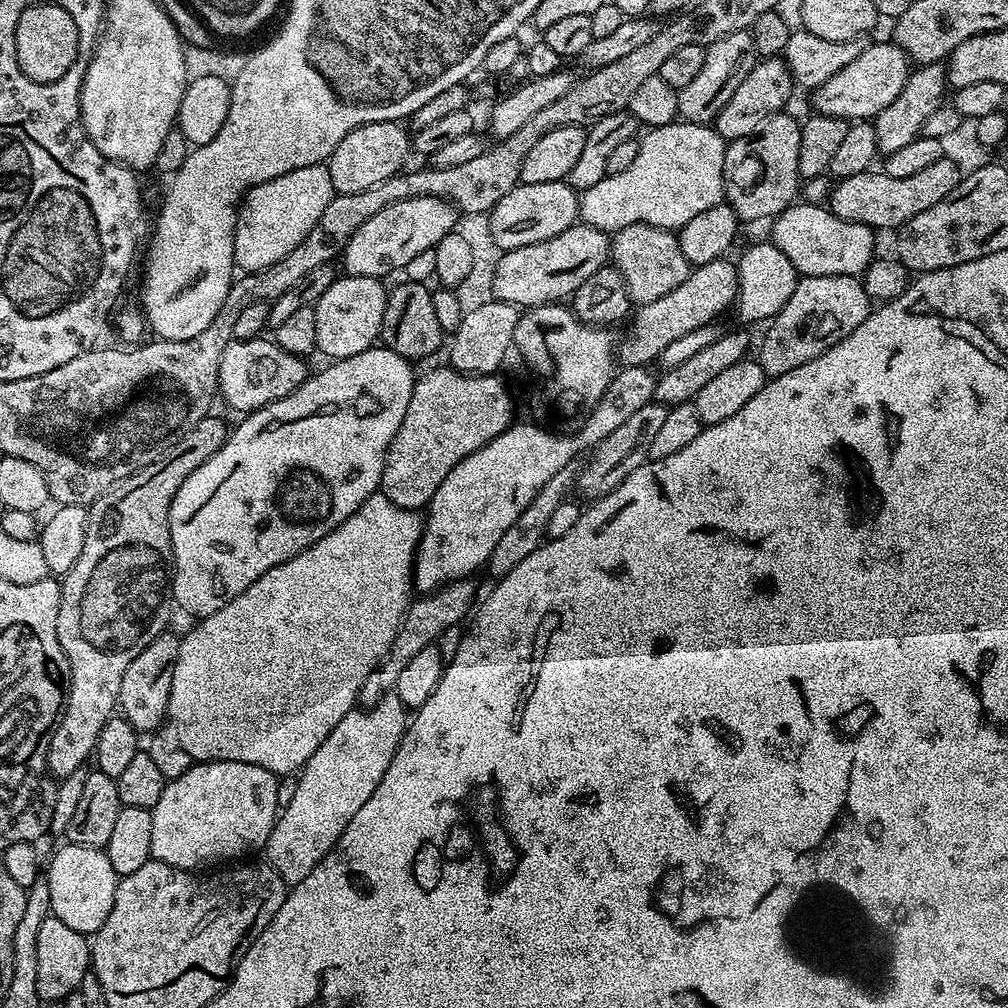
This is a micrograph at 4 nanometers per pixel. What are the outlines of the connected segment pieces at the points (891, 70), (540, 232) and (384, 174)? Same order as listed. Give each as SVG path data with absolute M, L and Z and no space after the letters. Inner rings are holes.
M869 43L862 50L862 54L858 54L858 58L850 62L850 66L838 70L834 78L829 78L826 82L822 82L822 86L814 89L811 96L812 104L816 108L813 109L819 115L833 116L839 120L871 121L882 110L886 110L886 106L890 106L890 102L898 98L898 94L902 94L902 86L906 86L909 71L909 58L897 44Z
M563 180L541 184L517 184L502 202L498 202L488 213L490 232L494 241L507 250L518 246L530 246L534 242L546 242L554 234L571 228L580 214L580 197L576 189Z
M383 120L350 130L350 134L338 142L334 154L326 162L333 193L358 194L358 190L378 186L378 182L386 182L386 178L401 171L405 167L404 159L410 153L410 132L404 126L394 120Z

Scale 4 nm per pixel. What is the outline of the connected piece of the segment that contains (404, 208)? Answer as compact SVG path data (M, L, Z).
M433 196L406 198L378 210L374 218L366 218L344 247L343 271L349 276L374 276L388 278L395 270L403 270L422 250L430 250L453 232L458 217L457 209L448 200Z

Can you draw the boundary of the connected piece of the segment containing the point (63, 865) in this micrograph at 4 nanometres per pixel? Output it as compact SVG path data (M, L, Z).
M61 843L62 846L46 864L46 879L50 890L51 915L57 916L66 926L85 934L95 934L102 922L110 918L110 910L114 906L116 881L118 879L114 866L110 866L110 858L103 848L78 846Z

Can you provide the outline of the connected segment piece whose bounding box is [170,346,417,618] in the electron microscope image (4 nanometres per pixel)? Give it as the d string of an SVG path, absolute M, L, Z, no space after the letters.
M383 346L367 348L362 354L354 354L350 358L332 360L329 368L321 372L313 371L298 390L294 390L286 398L268 404L257 412L247 413L237 428L233 427L228 433L228 440L220 447L174 494L174 502L170 506L170 534L172 535L172 571L170 573L170 596L175 607L180 608L192 618L203 618L214 614L214 610L222 610L226 602L238 598L246 586L258 582L266 570L274 570L282 562L302 554L314 542L318 542L330 530L337 528L350 514L354 514L366 502L366 498L377 495L384 469L384 459L388 453L390 442L394 434L398 434L398 426L402 426L402 418L406 418L406 406L410 406L410 394L416 385L417 373L412 372L413 365L406 358L402 358L394 350Z

